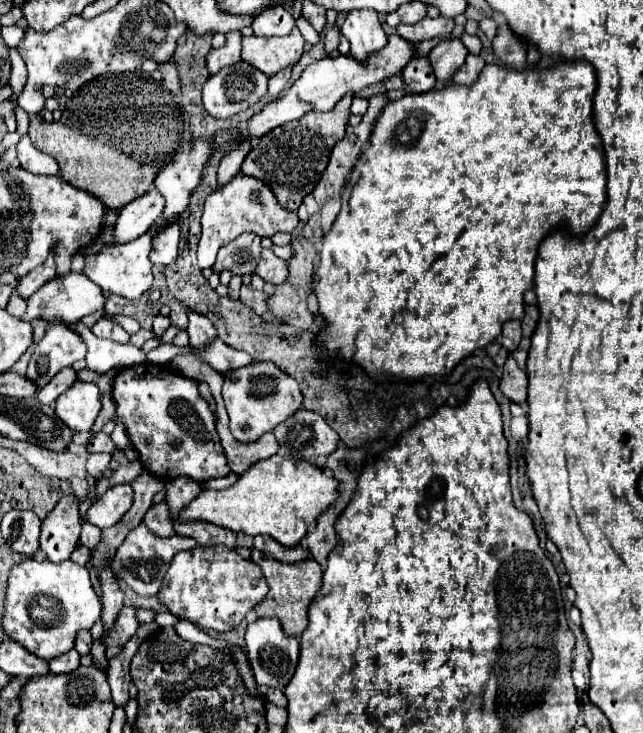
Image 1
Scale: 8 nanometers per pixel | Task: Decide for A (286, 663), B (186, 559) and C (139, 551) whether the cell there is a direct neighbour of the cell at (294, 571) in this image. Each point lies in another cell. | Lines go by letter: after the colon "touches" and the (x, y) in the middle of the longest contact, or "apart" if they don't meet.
A: touches (280, 626)
B: touches (263, 578)
C: apart

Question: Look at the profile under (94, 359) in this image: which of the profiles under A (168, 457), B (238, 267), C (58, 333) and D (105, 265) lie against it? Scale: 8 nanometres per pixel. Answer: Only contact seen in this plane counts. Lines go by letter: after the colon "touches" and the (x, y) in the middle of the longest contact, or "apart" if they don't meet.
A: touches (131, 366)
B: apart
C: touches (79, 338)
D: apart

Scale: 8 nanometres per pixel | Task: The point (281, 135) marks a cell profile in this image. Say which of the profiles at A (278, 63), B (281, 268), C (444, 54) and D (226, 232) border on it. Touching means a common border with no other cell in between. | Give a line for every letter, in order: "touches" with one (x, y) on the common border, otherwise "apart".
A: apart
B: apart
C: apart
D: touches (271, 190)

